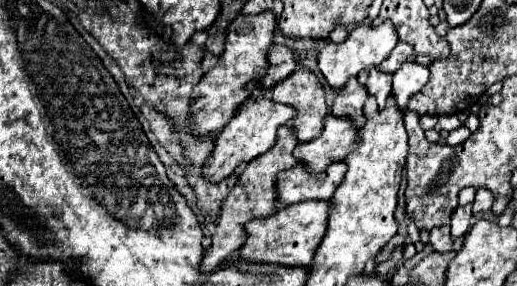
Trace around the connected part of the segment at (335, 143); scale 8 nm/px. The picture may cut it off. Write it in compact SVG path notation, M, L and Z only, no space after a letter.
M332 114L324 120L324 132L310 142L296 146L294 156L306 162L308 170L324 172L332 162L342 162L348 156L348 150L360 142L360 128L352 118L336 118Z

